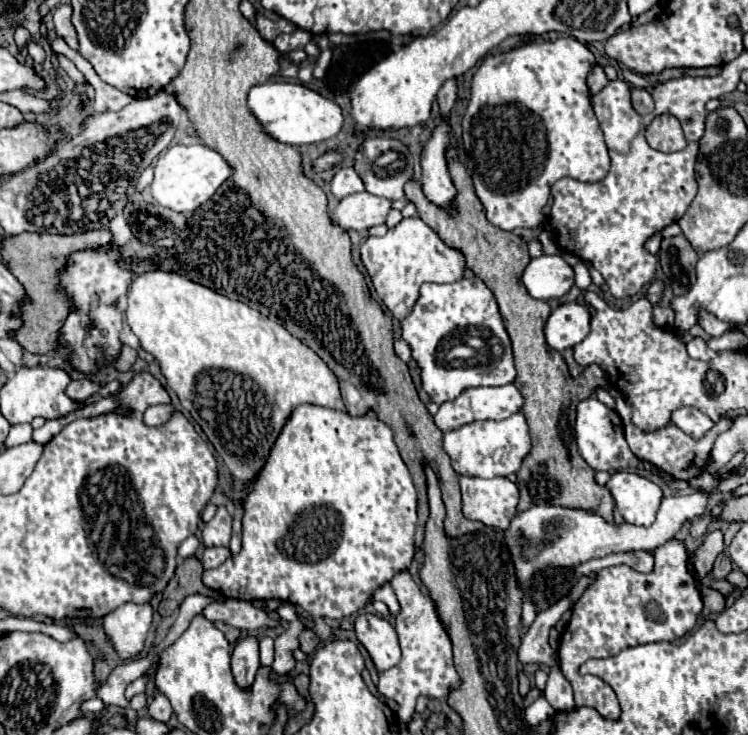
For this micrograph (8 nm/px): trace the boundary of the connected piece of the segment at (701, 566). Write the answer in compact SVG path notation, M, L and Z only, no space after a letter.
M717 528L717 530L711 530L705 538L705 542L695 550L693 554L693 572L697 578L703 578L711 572L713 568L713 562L715 558L723 552L725 544L723 544L723 532Z

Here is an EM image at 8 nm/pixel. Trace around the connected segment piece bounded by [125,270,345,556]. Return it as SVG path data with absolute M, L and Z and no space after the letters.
M149 270L139 274L127 294L125 320L131 332L139 338L141 348L159 362L167 386L177 394L181 406L203 428L209 442L215 446L233 476L235 518L229 550L231 556L235 556L241 550L243 508L239 500L245 494L247 482L251 482L253 476L261 470L271 450L271 442L275 442L283 422L287 420L287 414L291 414L295 406L307 402L333 410L345 410L337 378L331 374L331 370L327 370L325 362L313 350L307 350L307 346L303 346L299 338L291 336L279 322L269 320L239 300L231 300L203 284L195 284L179 272Z

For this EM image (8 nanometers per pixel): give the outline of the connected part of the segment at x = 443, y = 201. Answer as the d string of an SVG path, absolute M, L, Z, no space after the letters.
M443 122L433 130L433 136L425 144L421 154L421 170L423 170L421 184L423 184L423 192L433 204L447 208L451 214L455 214L455 208L451 202L457 190L449 178L447 162L445 162L445 150L451 146L449 130L451 130L449 124Z

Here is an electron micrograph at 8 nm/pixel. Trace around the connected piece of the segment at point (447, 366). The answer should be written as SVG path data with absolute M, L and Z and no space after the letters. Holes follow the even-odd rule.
M477 276L463 278L453 284L423 284L415 310L401 322L401 326L403 340L407 340L413 348L413 358L421 368L423 390L435 404L453 400L473 386L511 384L517 376L511 340L503 326L495 296ZM453 336L459 336L463 346L469 346L467 338L471 340L473 356L465 358L461 366L453 366Z

